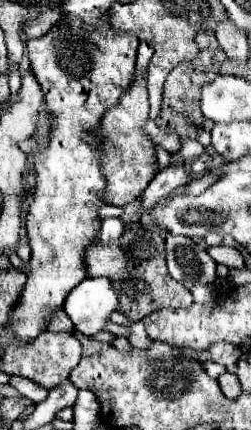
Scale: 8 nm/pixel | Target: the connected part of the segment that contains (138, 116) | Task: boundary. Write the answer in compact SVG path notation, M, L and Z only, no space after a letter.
M136 72L134 84L130 90L122 96L120 104L110 108L102 116L102 124L98 130L98 136L102 136L102 170L108 180L104 202L106 204L116 204L116 206L126 206L138 194L144 192L148 182L154 178L158 170L158 160L156 160L156 150L150 140L150 136L144 132L144 122L148 120L148 92L146 92L146 78Z

